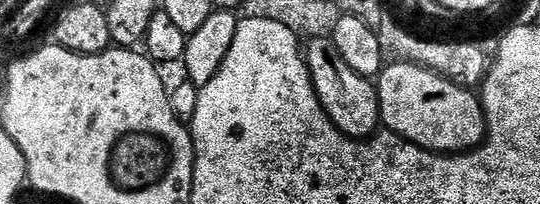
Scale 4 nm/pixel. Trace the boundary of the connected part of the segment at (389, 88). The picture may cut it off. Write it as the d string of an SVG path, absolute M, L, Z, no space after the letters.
M389 62L375 80L381 124L409 144L438 154L472 152L485 139L485 112L470 89L461 88L418 64Z

